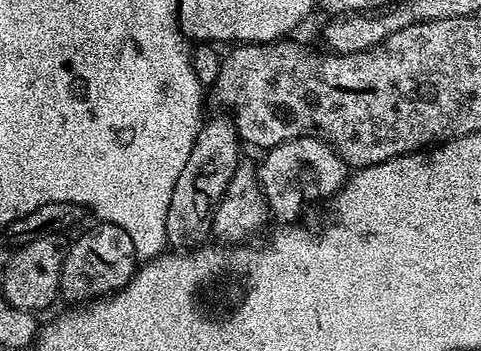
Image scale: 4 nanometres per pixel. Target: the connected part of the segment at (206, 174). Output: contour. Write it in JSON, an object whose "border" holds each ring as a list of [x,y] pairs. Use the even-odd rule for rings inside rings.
{"border":[[[222,115],[213,117],[211,121],[208,119],[200,127],[197,138],[193,142],[193,150],[189,154],[185,166],[181,169],[180,176],[177,177],[177,186],[173,186],[173,198],[169,202],[169,214],[167,215],[167,243],[172,249],[186,249],[188,247],[187,240],[195,239],[195,242],[199,242],[202,241],[199,239],[203,235],[208,235],[211,232],[211,217],[215,211],[215,205],[223,197],[227,183],[231,181],[235,171],[239,169],[241,163],[239,134],[235,130],[234,119],[230,115]]]}

